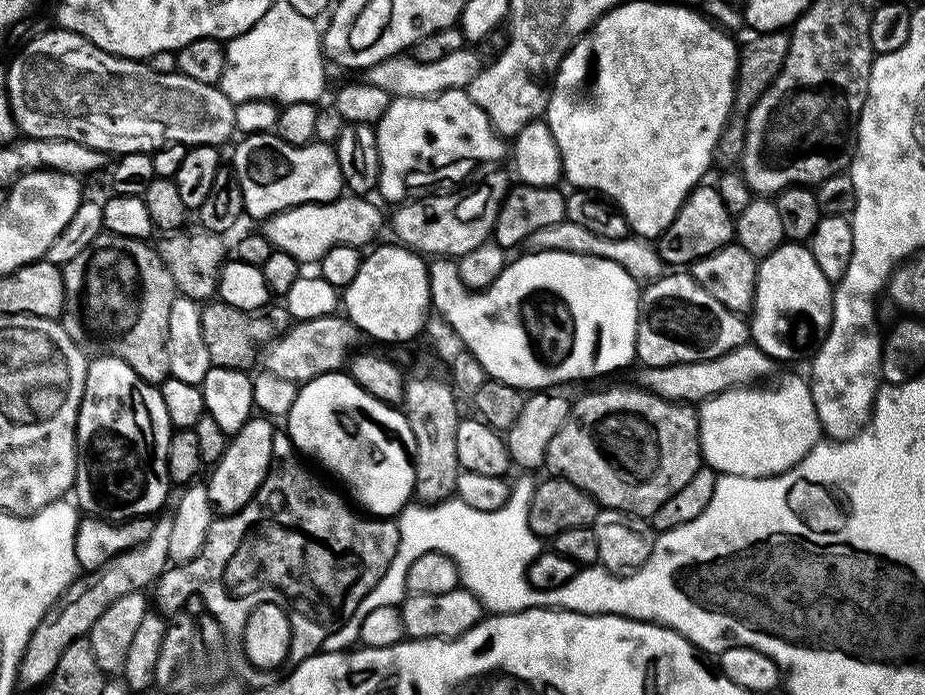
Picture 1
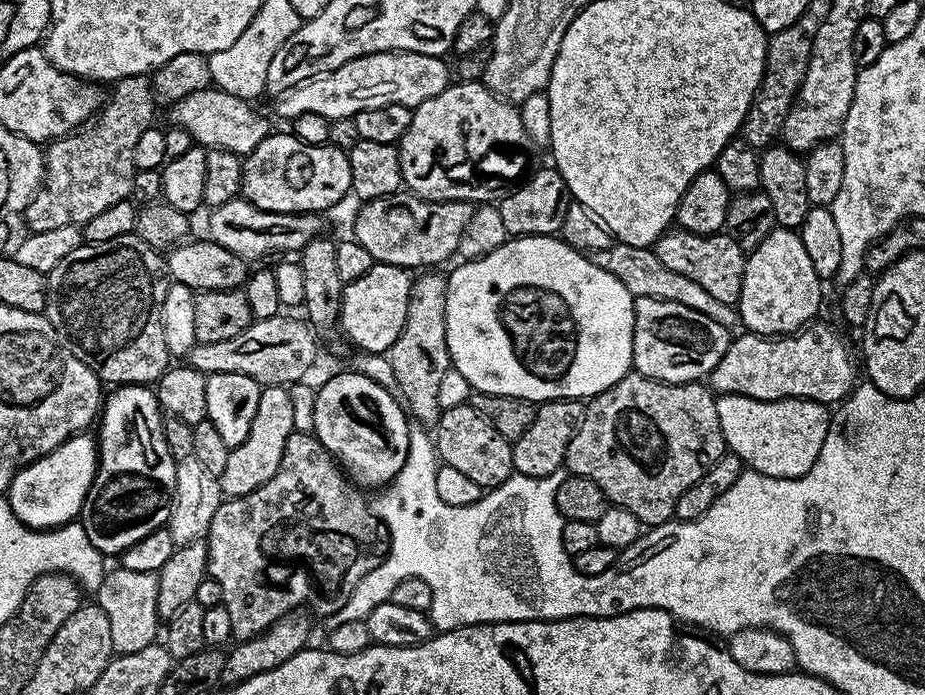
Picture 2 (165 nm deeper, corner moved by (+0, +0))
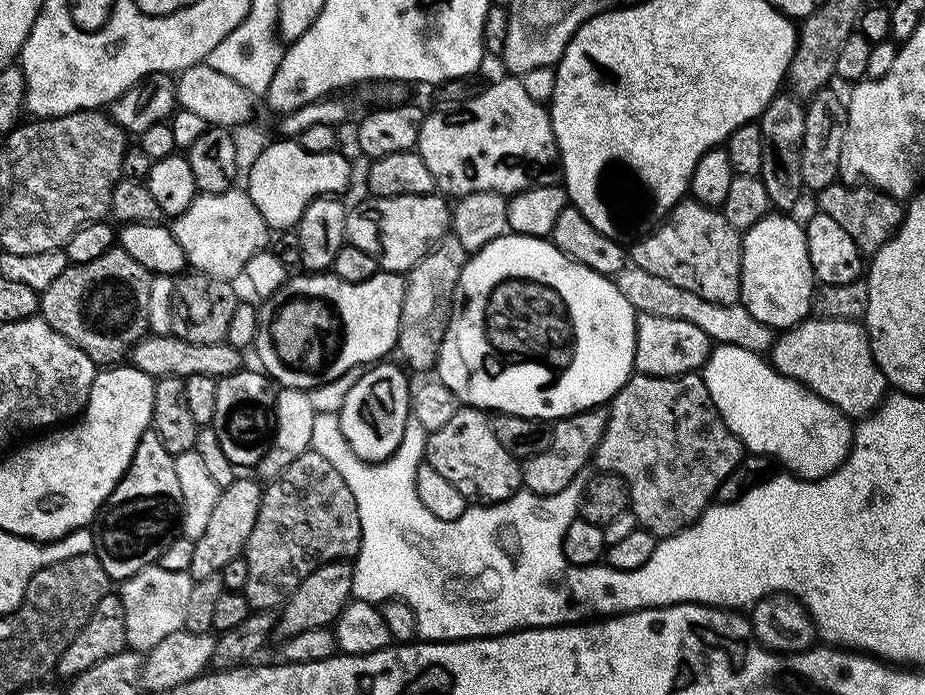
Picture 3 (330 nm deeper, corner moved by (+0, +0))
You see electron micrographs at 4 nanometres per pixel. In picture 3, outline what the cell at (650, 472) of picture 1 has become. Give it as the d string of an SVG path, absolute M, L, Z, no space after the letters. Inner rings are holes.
M688 372L684 376L646 376L643 374L633 374L628 377L622 387L616 391L610 403L607 405L608 421L606 422L606 430L602 434L602 442L598 442L594 464L597 464L599 471L604 474L613 476L621 476L624 485L628 487L628 503L630 511L636 516L636 523L639 527L645 528L647 532L652 532L657 538L665 536L673 536L678 534L684 528L700 519L700 516L715 501L718 486L722 486L722 481L739 466L741 460L746 455L746 449L741 444L733 432L726 426L726 422L718 414L718 410L714 406L714 402L710 398L710 390L706 390L706 382L703 375L696 372Z

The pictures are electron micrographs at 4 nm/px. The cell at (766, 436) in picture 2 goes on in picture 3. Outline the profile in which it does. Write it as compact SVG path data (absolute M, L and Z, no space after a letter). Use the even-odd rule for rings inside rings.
M716 344L704 363L702 375L718 414L745 449L758 456L767 456L775 463L777 460L785 464L791 475L802 480L823 480L835 472L851 452L853 421L830 402L818 398L810 389L776 371L761 353L742 350L742 346Z

